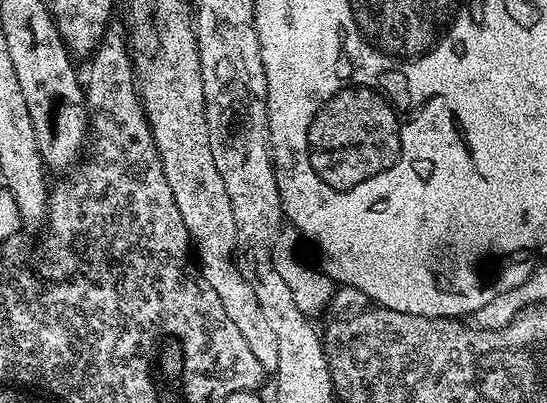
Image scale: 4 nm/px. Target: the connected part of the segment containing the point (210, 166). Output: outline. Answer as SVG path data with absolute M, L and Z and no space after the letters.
M167 98L164 102L157 103L155 110L148 109L147 118L151 122L151 131L155 134L155 143L163 161L163 171L169 180L169 188L173 188L173 198L177 200L177 208L181 212L182 219L185 220L187 235L191 237L199 274L207 281L209 288L217 292L229 320L233 320L241 336L245 336L245 341L249 343L249 349L253 351L254 358L263 365L264 371L273 372L277 368L277 335L273 333L272 326L259 307L253 288L246 282L245 276L241 276L241 268L237 268L235 259L237 224L233 221L233 200L229 200L225 180L221 180L221 172L217 172L217 164L213 164L213 152L209 152L209 132L203 115L206 107L202 100L186 102L183 98Z

